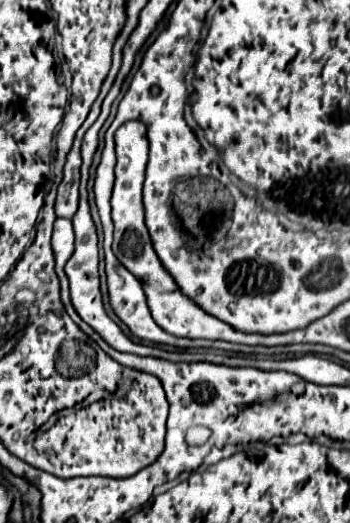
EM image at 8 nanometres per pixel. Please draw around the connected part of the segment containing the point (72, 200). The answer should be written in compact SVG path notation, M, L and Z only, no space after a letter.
M95 103L95 107L91 109L89 117L85 119L85 123L81 125L81 129L75 135L73 147L67 153L67 161L63 167L63 181L57 187L57 199L55 199L55 215L57 217L67 217L71 219L77 211L77 199L79 199L79 167L81 167L81 139L85 135L85 131L95 123L95 119L99 117L99 105Z

